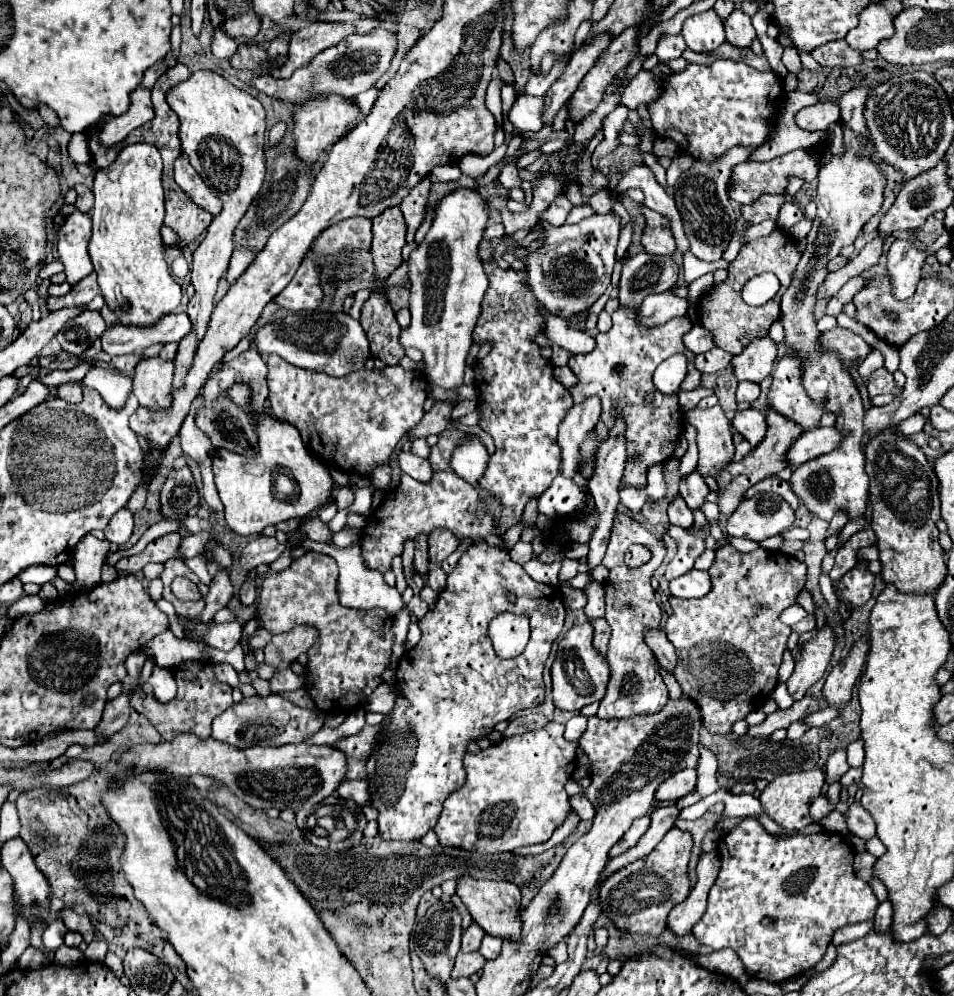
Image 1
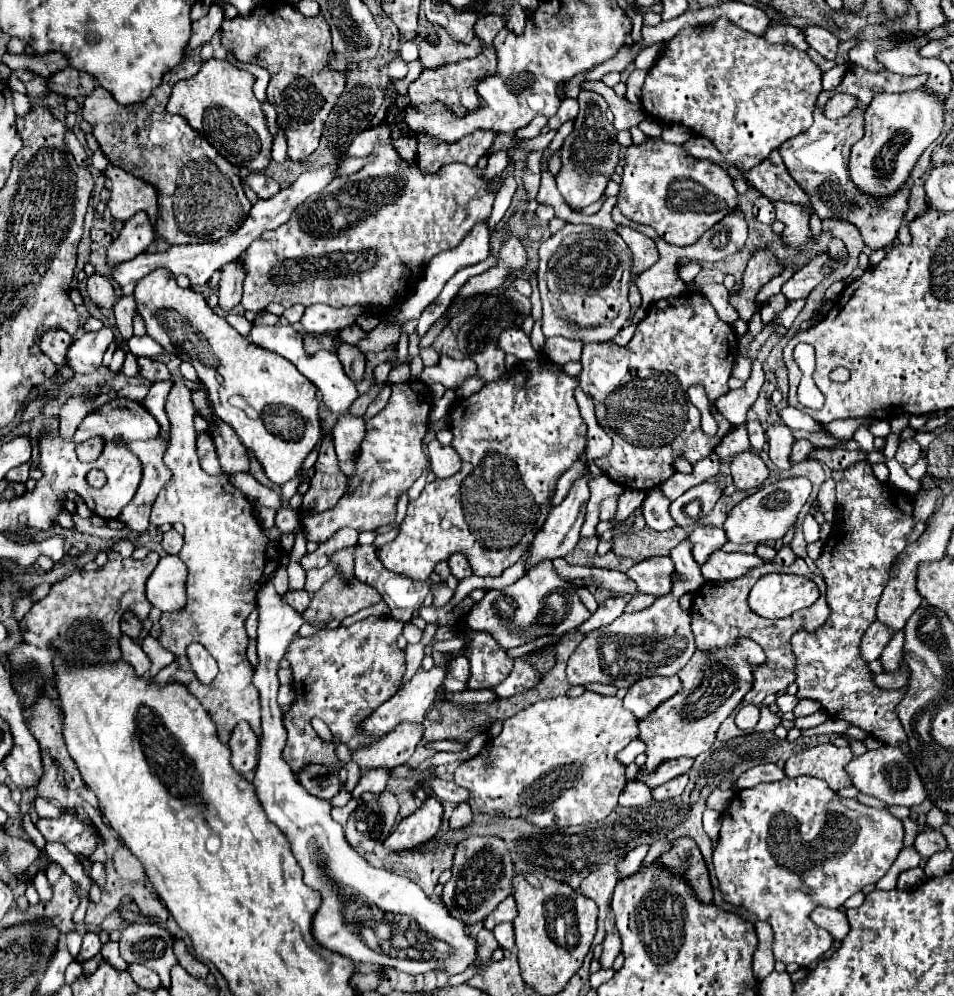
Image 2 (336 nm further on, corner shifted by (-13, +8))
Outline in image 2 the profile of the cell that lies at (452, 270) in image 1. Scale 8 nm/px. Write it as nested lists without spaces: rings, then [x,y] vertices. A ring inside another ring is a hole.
[[[432,346],[428,348],[420,348],[420,358],[424,362],[424,366],[435,366],[439,362],[440,354],[438,354]]]

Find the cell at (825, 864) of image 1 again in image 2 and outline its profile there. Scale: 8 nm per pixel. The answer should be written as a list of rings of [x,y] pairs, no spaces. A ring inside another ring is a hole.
[[[810,776],[782,778],[778,782],[758,784],[734,794],[730,806],[722,812],[722,830],[718,846],[712,854],[714,872],[722,900],[740,906],[772,926],[774,960],[782,964],[798,964],[800,968],[818,960],[830,950],[834,938],[828,930],[810,920],[810,912],[818,906],[842,908],[842,904],[868,884],[876,884],[894,864],[904,846],[904,828],[888,810],[870,808],[856,800],[840,798],[826,782]]]

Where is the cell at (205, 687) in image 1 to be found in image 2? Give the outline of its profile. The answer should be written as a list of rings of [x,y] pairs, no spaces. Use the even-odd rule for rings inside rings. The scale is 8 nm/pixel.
[[[176,376],[164,406],[170,420],[170,442],[164,452],[164,464],[172,470],[172,478],[158,494],[150,514],[150,523],[156,527],[171,520],[180,520],[184,524],[184,546],[178,556],[188,566],[186,608],[174,614],[162,614],[160,620],[160,644],[168,648],[176,660],[158,672],[154,682],[158,686],[168,682],[186,686],[214,720],[218,740],[226,744],[228,732],[232,732],[240,720],[246,720],[260,736],[258,690],[252,686],[254,668],[246,658],[248,634],[244,630],[244,620],[256,604],[258,588],[272,578],[278,568],[278,534],[282,532],[278,528],[260,528],[254,516],[254,504],[250,504],[242,492],[228,482],[226,474],[204,474],[196,454],[196,408],[190,396],[192,392],[186,388],[184,378]],[[190,642],[202,642],[220,668],[216,680],[208,686],[200,684],[188,666],[186,646]]]

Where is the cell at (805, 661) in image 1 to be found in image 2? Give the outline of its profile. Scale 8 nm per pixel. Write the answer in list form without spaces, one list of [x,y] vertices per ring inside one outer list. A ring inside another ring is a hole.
[[[800,700],[798,706],[794,708],[794,716],[808,716],[808,714],[818,712],[818,710],[822,710],[822,706],[818,702],[814,702],[814,700]]]

